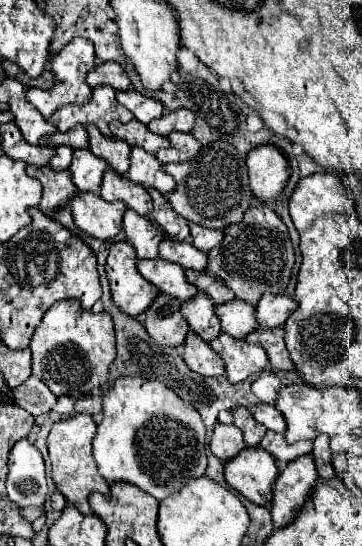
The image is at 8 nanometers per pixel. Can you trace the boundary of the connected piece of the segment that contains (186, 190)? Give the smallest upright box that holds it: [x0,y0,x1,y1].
[164,141,252,229]

